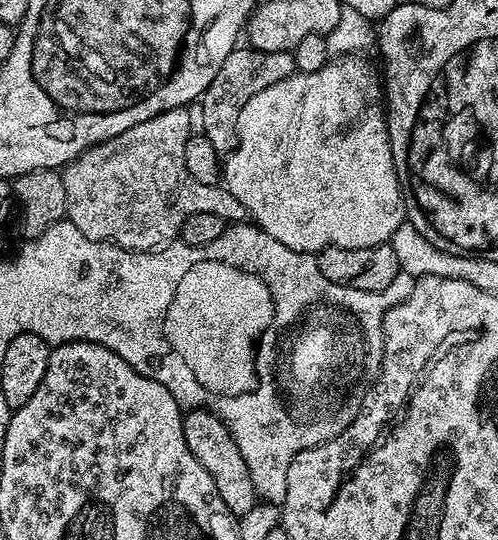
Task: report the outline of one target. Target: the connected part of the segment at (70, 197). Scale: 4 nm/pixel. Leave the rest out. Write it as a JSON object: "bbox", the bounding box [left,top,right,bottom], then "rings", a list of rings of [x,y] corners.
{"bbox":[61,108,247,252],"rings":[[[172,108],[79,154],[61,172],[67,190],[65,210],[69,223],[83,230],[83,234],[92,240],[118,244],[130,252],[152,252],[174,243],[180,237],[183,222],[187,222],[191,214],[215,214],[227,222],[244,221],[247,213],[243,202],[239,202],[228,188],[221,184],[195,182],[195,178],[191,178],[184,156],[190,130],[187,108]]]}

